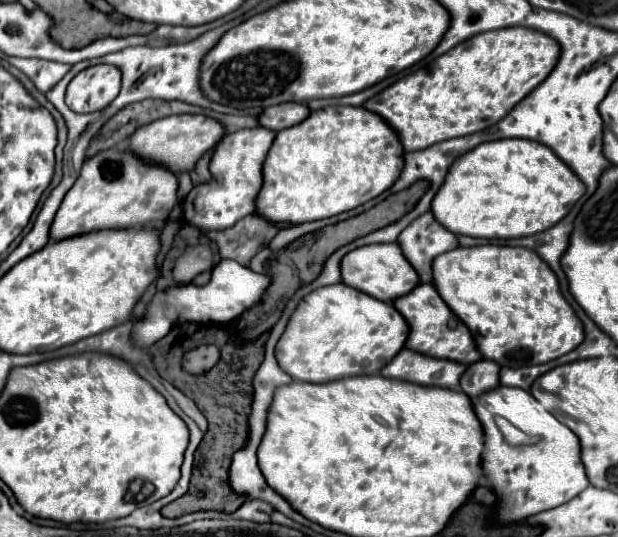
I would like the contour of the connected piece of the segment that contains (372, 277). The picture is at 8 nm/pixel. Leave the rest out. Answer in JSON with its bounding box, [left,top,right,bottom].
[340,242,418,302]

